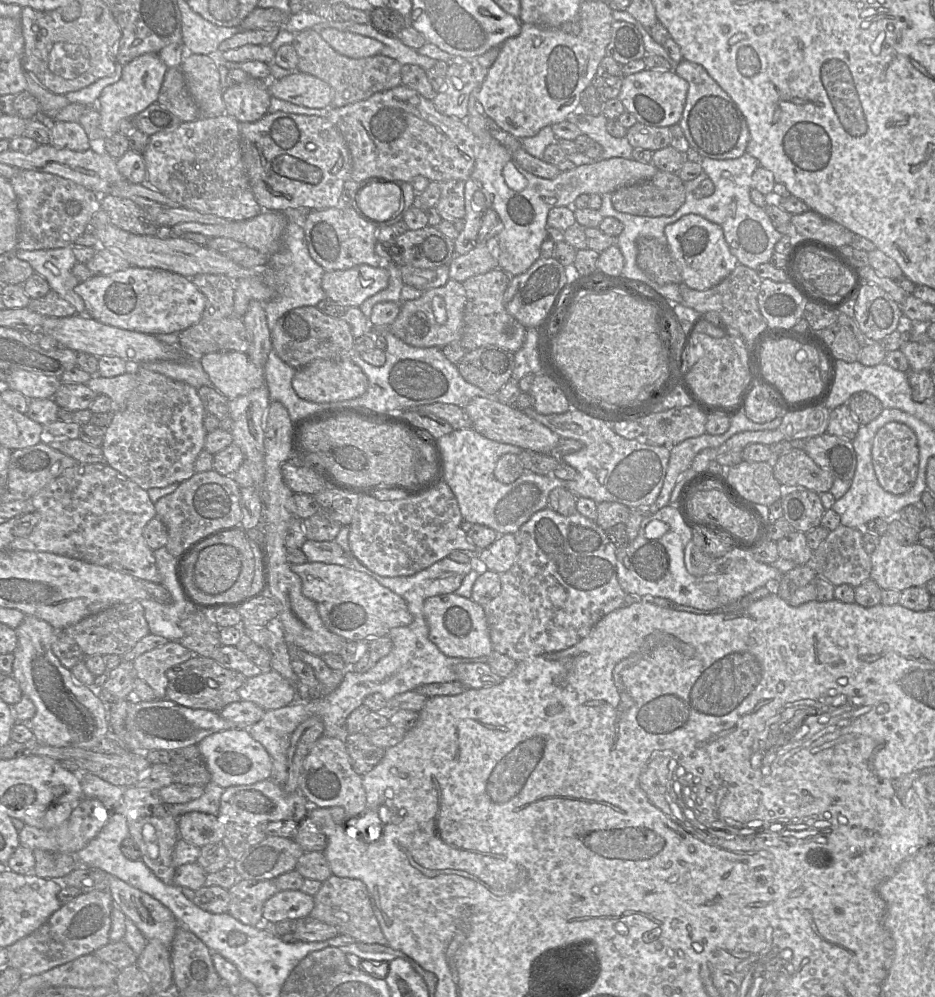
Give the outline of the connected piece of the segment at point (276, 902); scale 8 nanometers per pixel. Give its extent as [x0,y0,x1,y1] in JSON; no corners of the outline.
[263,890,314,923]

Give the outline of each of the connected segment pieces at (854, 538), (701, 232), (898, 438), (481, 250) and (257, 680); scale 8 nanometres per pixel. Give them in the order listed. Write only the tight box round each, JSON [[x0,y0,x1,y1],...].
[[811,524,872,587],[664,215,738,291],[872,421,919,494],[449,237,499,283],[238,669,297,711]]

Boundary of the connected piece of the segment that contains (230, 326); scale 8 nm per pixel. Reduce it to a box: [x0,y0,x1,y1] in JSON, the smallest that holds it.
[179,274,249,359]

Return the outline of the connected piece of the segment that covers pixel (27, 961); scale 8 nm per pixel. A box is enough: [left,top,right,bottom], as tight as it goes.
[7,891,113,977]

